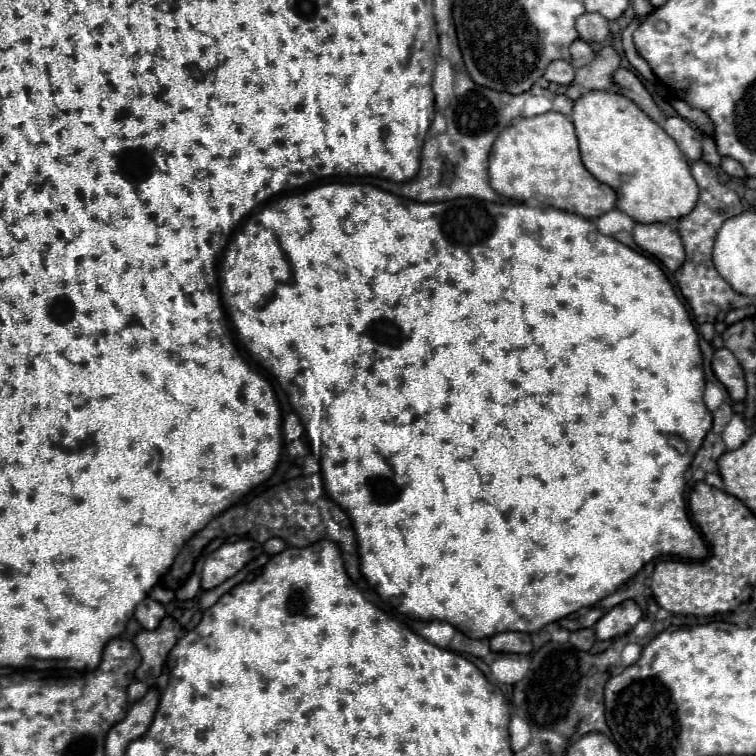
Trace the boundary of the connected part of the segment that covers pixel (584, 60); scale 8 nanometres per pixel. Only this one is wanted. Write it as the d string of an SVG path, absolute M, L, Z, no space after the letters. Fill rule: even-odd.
M575 40L571 44L569 52L571 52L571 66L573 68L579 68L583 64L589 64L593 60L593 56L595 56L595 52L591 50L591 46L585 40Z

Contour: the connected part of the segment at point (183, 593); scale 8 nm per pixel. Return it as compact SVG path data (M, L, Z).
M191 574L191 576L187 578L187 582L177 590L177 598L179 598L179 600L191 600L191 598L197 596L199 588L201 588L201 584L199 584L199 574Z

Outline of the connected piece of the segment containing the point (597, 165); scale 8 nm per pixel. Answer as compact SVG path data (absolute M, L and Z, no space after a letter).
M589 90L575 100L571 120L585 168L617 192L617 210L643 224L679 220L679 216L691 212L699 198L699 188L691 176L687 158L675 140L633 100L619 92Z

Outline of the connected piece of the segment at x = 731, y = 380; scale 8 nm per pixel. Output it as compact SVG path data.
M727 348L715 350L713 372L719 378L719 382L727 388L729 396L735 402L745 400L745 378L743 378L743 370L739 368L739 362L731 354L731 350L727 350Z

